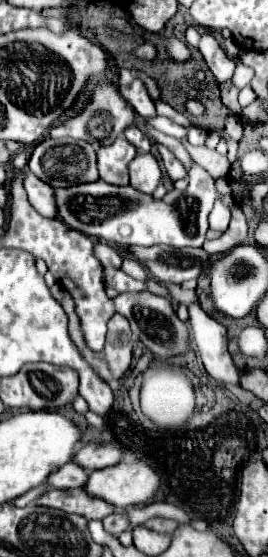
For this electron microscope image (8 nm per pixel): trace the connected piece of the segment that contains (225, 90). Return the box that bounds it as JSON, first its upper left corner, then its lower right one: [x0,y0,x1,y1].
[220,80,242,114]

